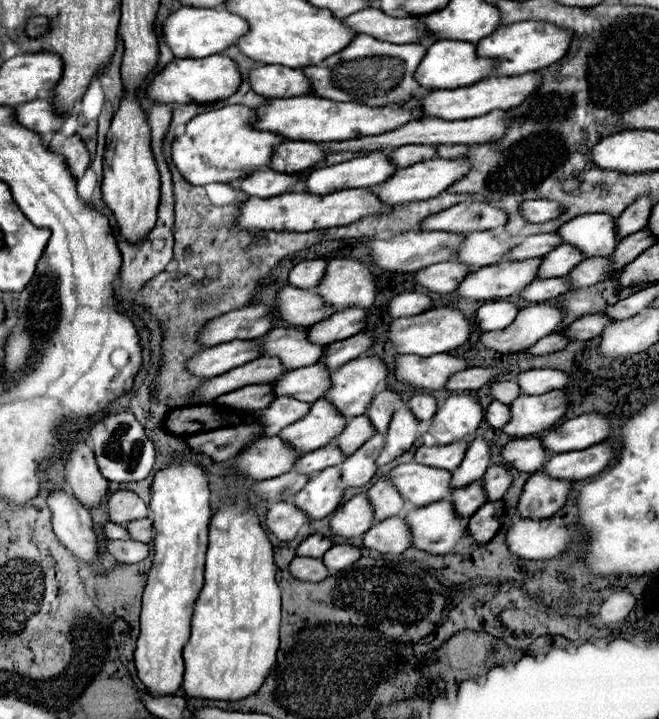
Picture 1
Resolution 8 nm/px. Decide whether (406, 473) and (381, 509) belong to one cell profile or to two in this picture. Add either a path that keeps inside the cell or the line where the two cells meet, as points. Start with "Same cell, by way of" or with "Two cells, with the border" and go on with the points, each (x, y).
Two cells, with the border (385, 477), (395, 487), (395, 490), (397, 490), (397, 492), (399, 492), (399, 494), (403, 496), (408, 505)

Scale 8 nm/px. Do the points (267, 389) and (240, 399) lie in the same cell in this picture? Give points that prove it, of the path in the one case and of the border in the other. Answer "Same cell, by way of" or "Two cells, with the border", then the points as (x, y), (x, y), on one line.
Same cell, by way of (246, 394)

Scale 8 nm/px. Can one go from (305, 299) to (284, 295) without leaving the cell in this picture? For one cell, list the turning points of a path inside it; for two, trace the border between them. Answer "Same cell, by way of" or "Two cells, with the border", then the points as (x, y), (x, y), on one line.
Same cell, by way of (294, 293)

